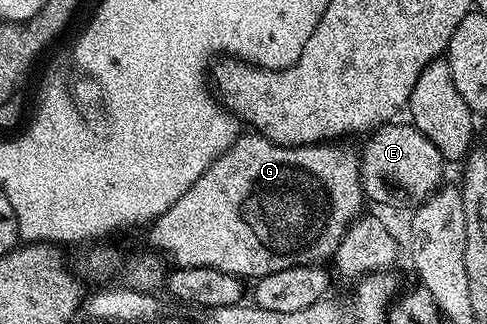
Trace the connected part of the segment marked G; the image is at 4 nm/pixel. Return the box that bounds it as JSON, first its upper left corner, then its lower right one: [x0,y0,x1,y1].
[147,131,365,279]

